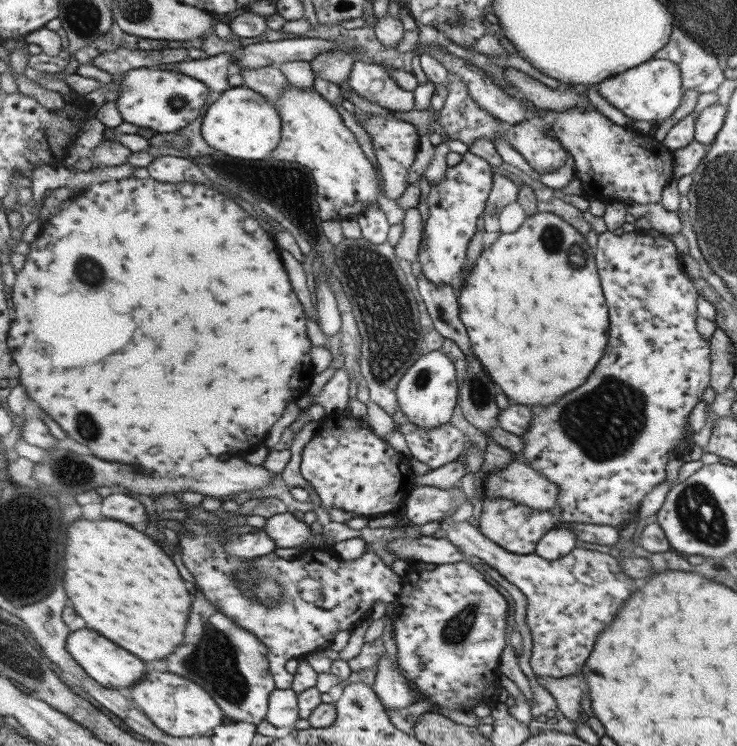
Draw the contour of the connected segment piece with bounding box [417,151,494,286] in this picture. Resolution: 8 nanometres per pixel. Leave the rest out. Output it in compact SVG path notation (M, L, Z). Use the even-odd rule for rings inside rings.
M471 151L463 155L458 165L448 167L446 180L432 187L428 194L428 220L417 260L432 284L442 286L460 276L472 236L481 227L481 218L493 186L493 170L488 162Z

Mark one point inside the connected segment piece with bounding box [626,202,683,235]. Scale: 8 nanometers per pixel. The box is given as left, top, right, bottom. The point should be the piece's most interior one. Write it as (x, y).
(662, 221)

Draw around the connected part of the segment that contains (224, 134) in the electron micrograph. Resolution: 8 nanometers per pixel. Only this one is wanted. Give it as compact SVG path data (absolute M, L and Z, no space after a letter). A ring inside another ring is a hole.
M230 87L215 95L204 114L200 132L208 146L242 160L264 160L282 138L282 119L268 97L248 87Z

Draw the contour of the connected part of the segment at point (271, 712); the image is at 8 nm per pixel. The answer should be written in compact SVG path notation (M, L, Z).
M275 689L269 697L265 720L277 728L295 729L298 712L298 693L291 689Z

